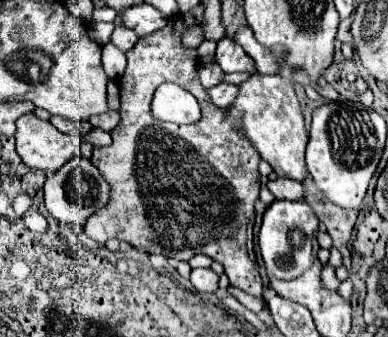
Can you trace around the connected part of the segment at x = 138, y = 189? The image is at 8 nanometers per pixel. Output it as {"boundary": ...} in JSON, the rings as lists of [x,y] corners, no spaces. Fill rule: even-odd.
{"boundary":[[[169,17],[167,19],[167,25],[165,29],[159,29],[157,33],[151,33],[149,37],[143,37],[135,43],[133,49],[127,51],[127,69],[123,73],[123,77],[119,79],[119,91],[121,91],[121,109],[119,109],[119,115],[121,115],[121,121],[117,123],[117,127],[111,131],[111,137],[113,137],[113,143],[109,147],[97,147],[93,149],[93,157],[91,157],[91,163],[101,171],[103,179],[109,183],[109,189],[111,189],[111,195],[109,195],[109,201],[105,207],[101,207],[99,211],[95,211],[87,223],[85,223],[85,233],[97,241],[97,243],[105,243],[107,239],[115,237],[119,241],[127,241],[131,243],[133,247],[141,247],[145,253],[159,253],[159,255],[165,255],[165,257],[171,257],[171,259],[177,259],[177,261],[189,261],[193,255],[197,253],[203,253],[203,255],[209,255],[213,261],[221,263],[225,267],[225,275],[229,277],[229,283],[257,299],[263,299],[261,291],[263,291],[263,285],[261,285],[261,277],[259,277],[259,267],[257,267],[257,261],[255,261],[255,255],[253,255],[253,225],[255,225],[255,201],[259,197],[259,171],[257,171],[257,165],[261,161],[261,157],[255,153],[255,149],[249,145],[249,141],[245,141],[245,137],[241,137],[241,133],[237,133],[237,129],[229,129],[229,125],[221,125],[221,117],[225,117],[225,111],[215,107],[205,89],[201,87],[199,83],[199,77],[197,77],[197,51],[195,49],[183,49],[181,47],[181,35],[183,31],[187,29],[187,25],[183,23],[183,17]],[[161,83],[175,83],[187,91],[191,91],[197,101],[199,101],[199,107],[203,111],[203,117],[199,123],[195,125],[169,125],[169,123],[159,123],[151,117],[151,99],[153,99],[153,93],[155,89],[161,85]]]}

